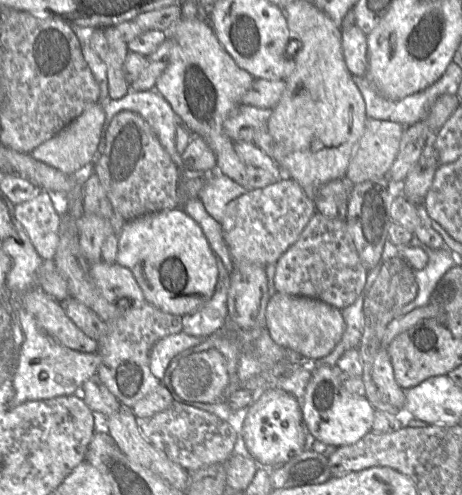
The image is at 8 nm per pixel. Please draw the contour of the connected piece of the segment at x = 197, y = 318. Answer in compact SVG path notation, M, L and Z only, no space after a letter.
M216 256L218 280L212 297L195 313L182 317L182 332L200 338L207 338L218 332L228 315L227 295L230 274L221 259Z

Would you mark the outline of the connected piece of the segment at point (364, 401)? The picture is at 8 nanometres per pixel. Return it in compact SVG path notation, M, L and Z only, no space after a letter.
M321 365L313 371L301 401L301 412L305 428L316 440L328 445L341 447L356 443L372 430L375 409L366 396L348 392L339 382L338 375L339 369L328 365Z

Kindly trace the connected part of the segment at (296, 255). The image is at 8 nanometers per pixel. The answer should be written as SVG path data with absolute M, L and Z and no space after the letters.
M316 211L298 240L276 262L274 287L276 292L317 299L342 310L356 301L368 272L360 262L345 220L328 218Z

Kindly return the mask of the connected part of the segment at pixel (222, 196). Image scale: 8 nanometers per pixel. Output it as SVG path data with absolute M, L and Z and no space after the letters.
M218 167L206 171L205 183L198 197L207 212L222 223L227 204L247 192L247 189L223 174Z

